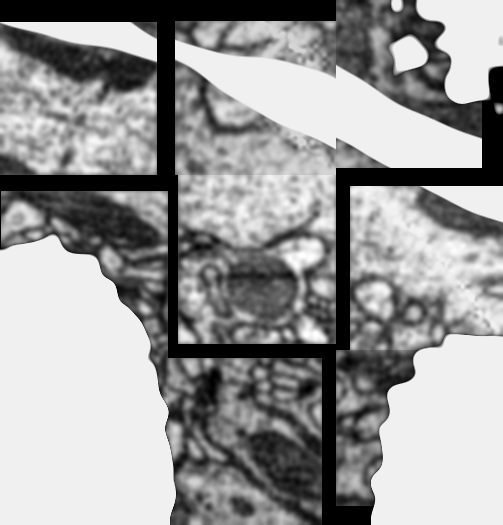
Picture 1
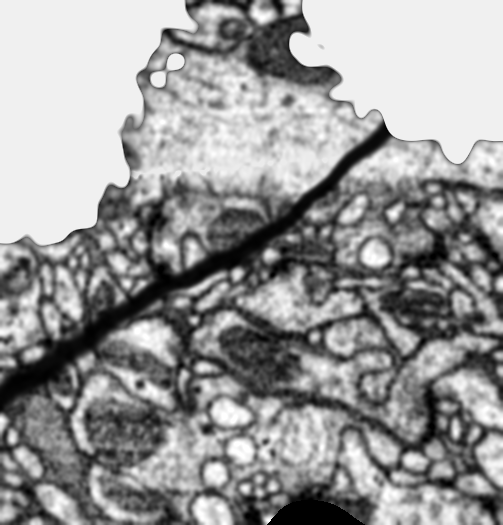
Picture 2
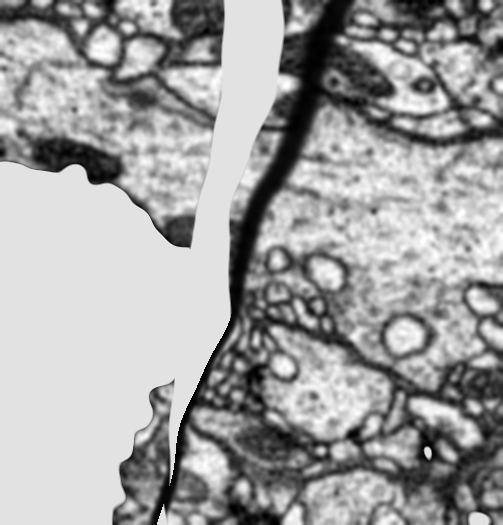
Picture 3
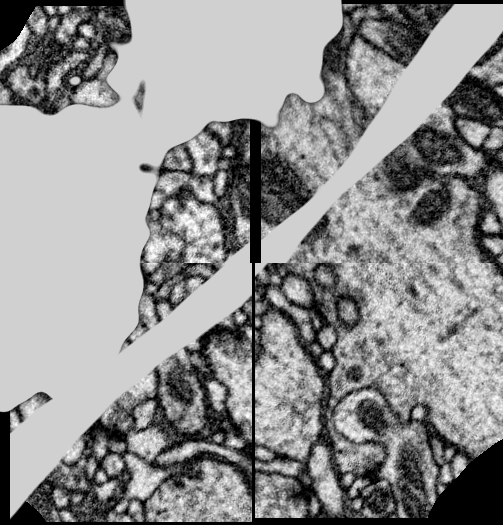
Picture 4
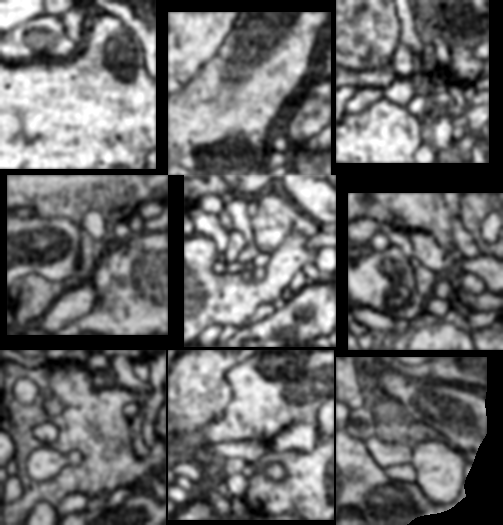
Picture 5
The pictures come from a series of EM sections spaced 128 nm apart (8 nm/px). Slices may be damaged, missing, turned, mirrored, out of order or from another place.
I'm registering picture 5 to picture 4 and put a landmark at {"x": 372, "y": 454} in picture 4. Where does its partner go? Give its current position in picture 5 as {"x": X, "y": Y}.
{"x": 27, "y": 276}

